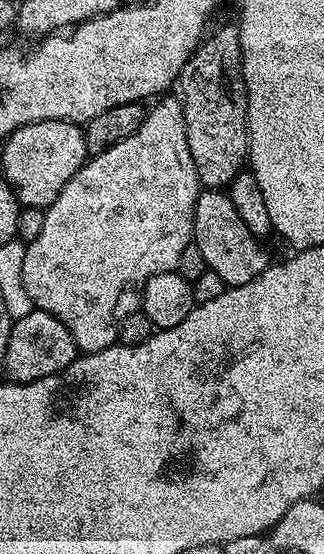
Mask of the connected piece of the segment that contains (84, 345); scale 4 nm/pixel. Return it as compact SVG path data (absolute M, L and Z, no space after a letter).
M168 97L160 100L165 100L165 102L157 101L155 103L157 106L145 113L144 122L138 128L138 132L134 132L134 136L126 136L126 140L107 146L100 154L91 155L84 167L78 172L74 172L74 176L68 181L66 188L62 188L62 192L58 192L56 199L44 210L42 232L38 232L38 236L34 236L34 240L26 245L26 260L22 260L22 284L26 284L26 292L30 292L32 305L35 309L50 312L50 316L58 316L58 320L62 320L62 324L66 324L66 328L70 328L70 336L74 336L77 351L93 354L117 345L120 325L131 314L137 313L141 309L146 284L156 274L173 273L178 259L182 256L182 248L186 248L194 241L192 221L194 220L196 197L199 196L202 187L196 175L194 160L190 156L190 148L186 144L184 109L180 107L179 97Z

